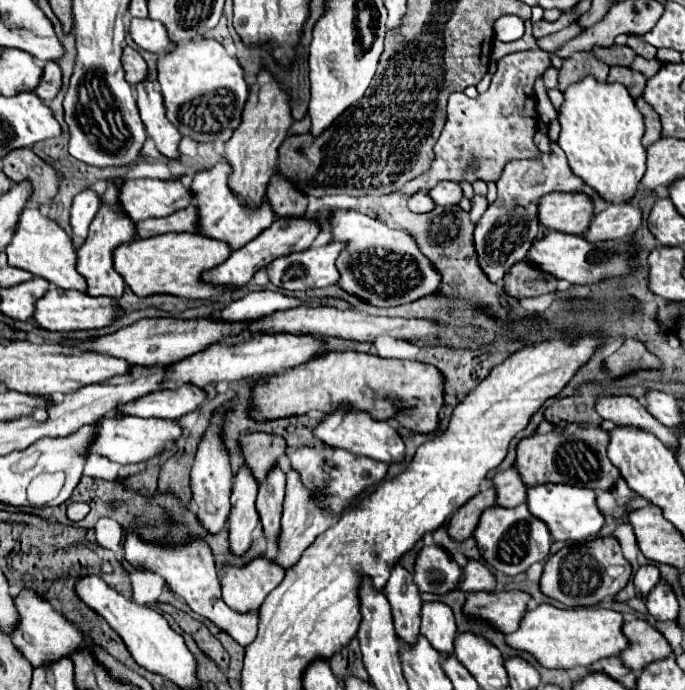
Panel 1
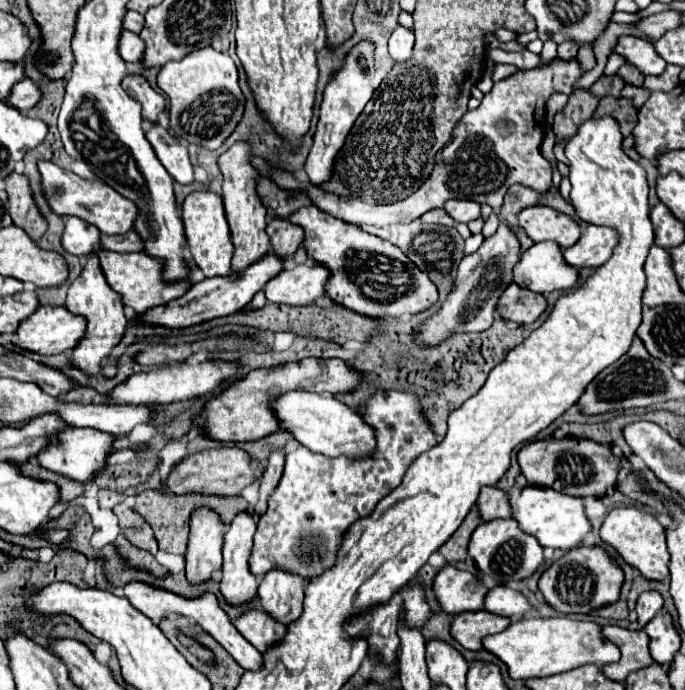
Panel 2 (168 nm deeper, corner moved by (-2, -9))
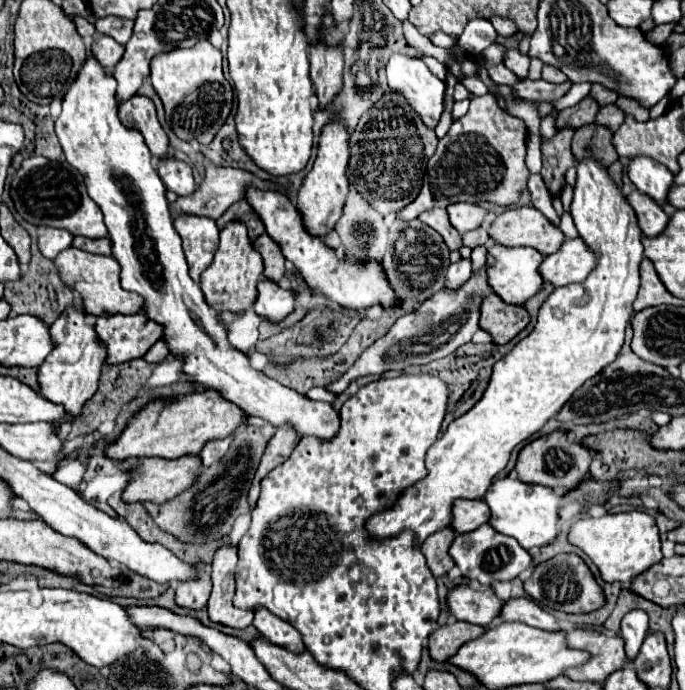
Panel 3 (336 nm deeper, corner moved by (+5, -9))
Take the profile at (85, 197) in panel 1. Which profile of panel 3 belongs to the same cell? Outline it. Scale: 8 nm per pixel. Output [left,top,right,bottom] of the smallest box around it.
[38,226,74,258]

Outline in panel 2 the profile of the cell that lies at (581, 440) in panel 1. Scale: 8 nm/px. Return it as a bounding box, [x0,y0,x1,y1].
[517,438,621,498]

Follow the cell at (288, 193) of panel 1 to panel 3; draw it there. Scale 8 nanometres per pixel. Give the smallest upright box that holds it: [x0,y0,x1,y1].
[254,234,286,282]

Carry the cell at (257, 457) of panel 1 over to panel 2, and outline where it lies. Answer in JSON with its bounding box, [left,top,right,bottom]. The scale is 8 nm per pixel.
[163,448,261,496]

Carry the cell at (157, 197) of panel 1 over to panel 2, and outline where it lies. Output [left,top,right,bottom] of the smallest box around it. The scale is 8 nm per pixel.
[37,160,137,234]

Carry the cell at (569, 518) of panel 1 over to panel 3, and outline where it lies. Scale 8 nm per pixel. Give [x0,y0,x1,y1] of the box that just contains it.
[484,478,562,550]

